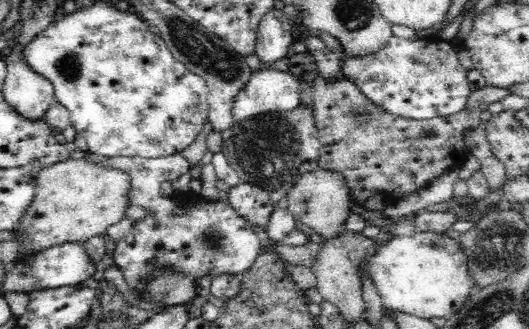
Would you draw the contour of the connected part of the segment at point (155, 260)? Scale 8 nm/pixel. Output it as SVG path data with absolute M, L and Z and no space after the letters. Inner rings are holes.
M87 153L84 159L96 167L127 173L131 180L131 189L128 190L130 205L147 210L147 215L134 221L131 231L116 241L112 253L114 265L123 271L125 281L136 287L137 292L143 292L144 288L147 290L150 278L160 272L196 281L205 275L215 278L225 274L240 278L246 275L247 269L251 269L261 253L261 241L253 228L227 203L201 201L201 207L187 207L183 215L173 215L179 203L159 195L159 188L163 181L172 182L191 168L181 153L163 157L105 157Z

